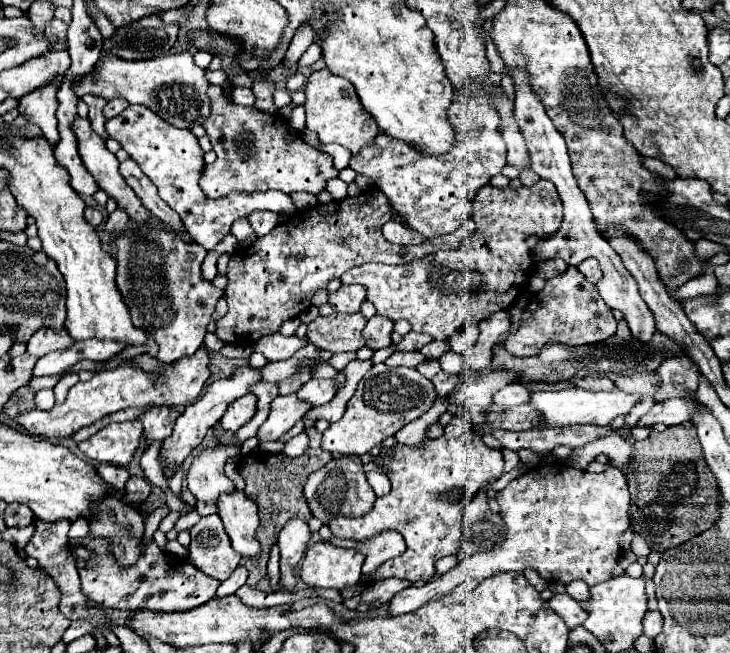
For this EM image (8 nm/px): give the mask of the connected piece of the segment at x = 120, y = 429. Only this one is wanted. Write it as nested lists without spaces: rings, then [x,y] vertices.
[[[138,420],[108,424],[98,434],[80,442],[78,448],[82,450],[82,454],[86,458],[90,458],[94,462],[128,466],[132,462],[136,450],[140,448],[142,432],[144,432],[144,428]]]

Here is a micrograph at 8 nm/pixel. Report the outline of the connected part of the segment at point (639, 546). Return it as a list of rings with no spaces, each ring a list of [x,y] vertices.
[[[636,534],[632,540],[632,546],[630,546],[630,550],[635,553],[638,557],[646,557],[650,554],[650,548],[648,548],[648,544],[646,544],[646,540],[640,536],[640,534]]]

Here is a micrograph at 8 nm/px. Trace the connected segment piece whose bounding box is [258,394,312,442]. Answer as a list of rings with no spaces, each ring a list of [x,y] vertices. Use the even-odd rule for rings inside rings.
[[[296,394],[278,396],[272,402],[272,410],[270,410],[268,420],[260,426],[258,436],[262,438],[262,442],[266,442],[266,440],[278,440],[298,420],[302,420],[308,410],[312,410],[312,404],[300,400]]]

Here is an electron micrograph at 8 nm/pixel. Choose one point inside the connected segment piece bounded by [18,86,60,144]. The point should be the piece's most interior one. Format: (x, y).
(39, 107)

